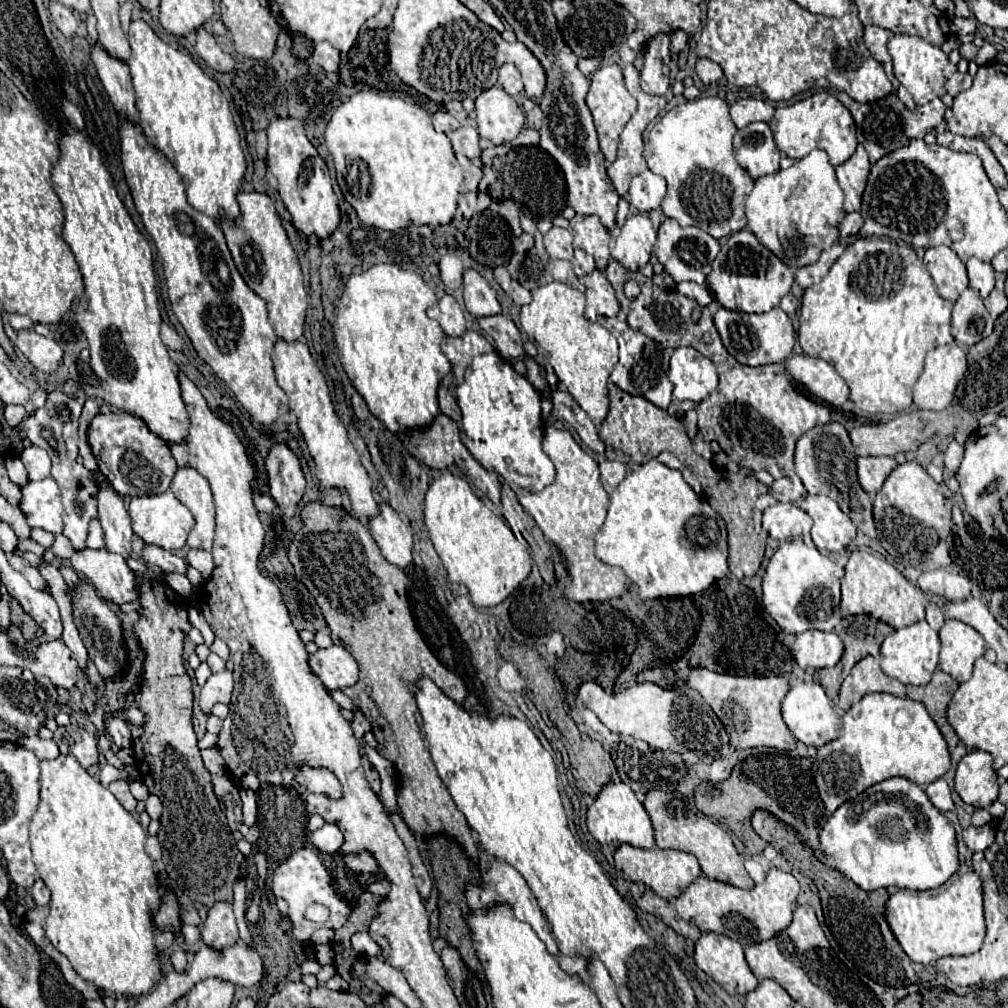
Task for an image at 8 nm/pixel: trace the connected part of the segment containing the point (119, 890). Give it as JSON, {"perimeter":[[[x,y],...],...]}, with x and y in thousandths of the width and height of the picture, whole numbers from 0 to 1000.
{"perimeter":[[[59,749],[51,755],[43,753],[41,757],[41,771],[39,771],[39,779],[41,779],[41,785],[39,785],[39,801],[35,805],[35,809],[31,811],[31,818],[29,818],[29,830],[31,830],[31,844],[33,844],[33,856],[39,864],[39,870],[43,872],[43,876],[51,882],[51,904],[49,904],[49,910],[47,910],[47,918],[45,918],[45,928],[47,932],[53,936],[53,939],[57,943],[61,943],[63,947],[66,947],[66,951],[70,953],[72,961],[84,971],[84,973],[90,973],[92,977],[96,977],[98,981],[102,981],[104,985],[112,985],[116,989],[120,987],[126,987],[126,989],[138,989],[142,985],[146,985],[152,975],[158,971],[160,967],[160,961],[158,961],[158,947],[152,939],[152,930],[154,930],[154,924],[150,922],[150,906],[158,900],[158,882],[154,878],[154,862],[152,862],[152,854],[148,852],[148,848],[144,846],[144,824],[142,820],[138,818],[138,814],[122,803],[122,799],[114,793],[114,789],[104,783],[94,771],[90,771],[80,759],[78,755],[72,751],[72,749]]]}

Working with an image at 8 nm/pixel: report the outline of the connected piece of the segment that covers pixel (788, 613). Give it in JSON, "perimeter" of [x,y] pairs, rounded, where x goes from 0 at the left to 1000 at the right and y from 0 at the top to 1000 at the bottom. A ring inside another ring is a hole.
{"perimeter":[[[797,535],[775,539],[763,555],[757,570],[757,602],[779,628],[797,628],[803,624],[826,626],[834,618],[832,610],[832,576],[836,563],[814,551],[811,543],[803,543]]]}

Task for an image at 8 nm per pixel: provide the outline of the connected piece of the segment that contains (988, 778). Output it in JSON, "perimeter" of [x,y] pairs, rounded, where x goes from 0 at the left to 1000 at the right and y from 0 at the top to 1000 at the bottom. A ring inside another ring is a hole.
{"perimeter":[[[977,745],[959,747],[949,759],[947,785],[957,797],[969,803],[981,801],[991,789],[985,751]]]}

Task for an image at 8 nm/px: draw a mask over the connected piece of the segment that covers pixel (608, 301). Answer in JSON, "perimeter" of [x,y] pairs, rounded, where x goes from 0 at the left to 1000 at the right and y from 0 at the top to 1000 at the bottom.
{"perimeter":[[[590,267],[588,271],[580,273],[578,283],[582,285],[580,293],[582,293],[582,307],[580,307],[580,314],[590,318],[592,313],[600,313],[600,314],[610,314],[614,311],[614,299],[610,295],[610,289],[606,285],[606,281],[602,279],[600,271]]]}

